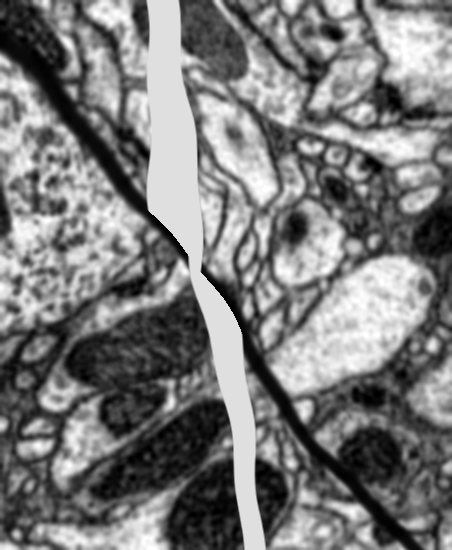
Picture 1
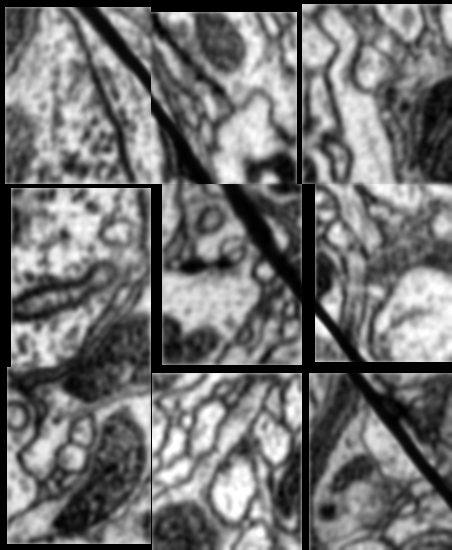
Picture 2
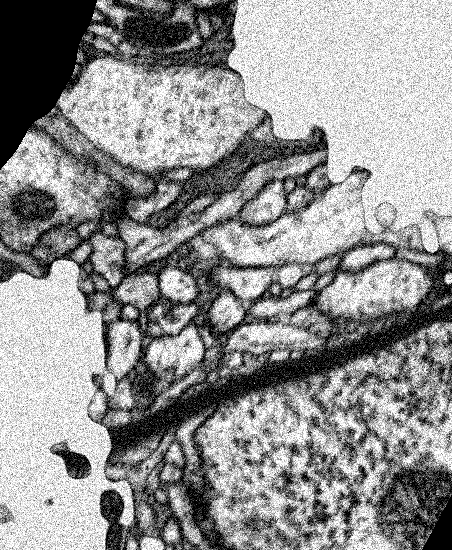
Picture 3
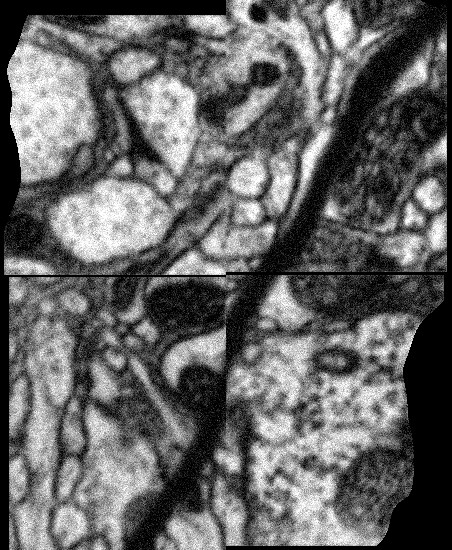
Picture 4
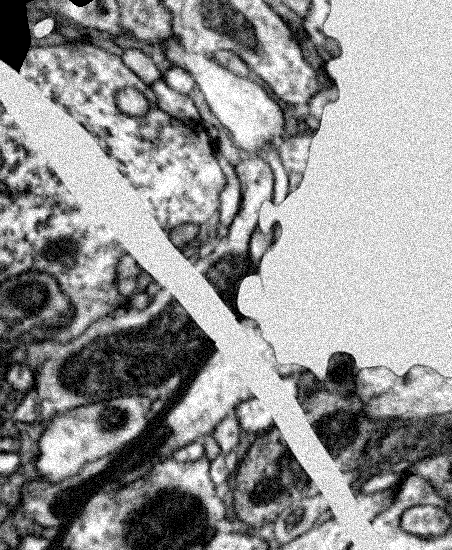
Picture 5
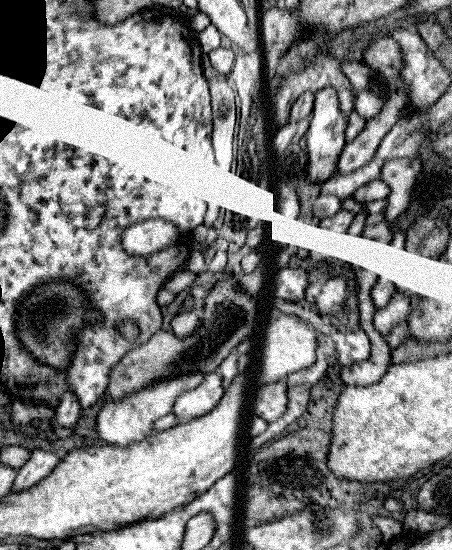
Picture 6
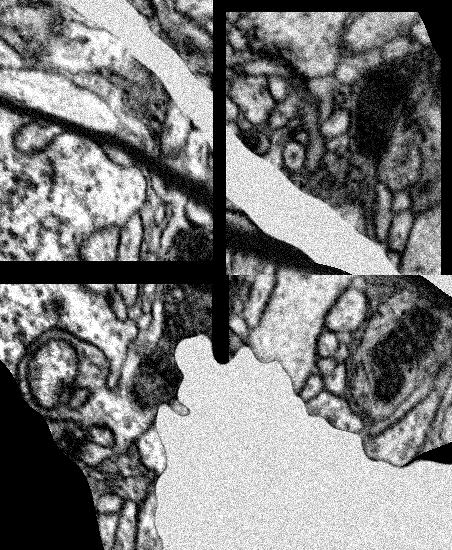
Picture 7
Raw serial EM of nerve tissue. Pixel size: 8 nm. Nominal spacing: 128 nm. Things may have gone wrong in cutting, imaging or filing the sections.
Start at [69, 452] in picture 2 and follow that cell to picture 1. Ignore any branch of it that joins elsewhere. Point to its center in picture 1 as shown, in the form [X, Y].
[27, 449]

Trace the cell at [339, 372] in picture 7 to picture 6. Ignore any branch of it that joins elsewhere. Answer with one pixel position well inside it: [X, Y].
[299, 382]

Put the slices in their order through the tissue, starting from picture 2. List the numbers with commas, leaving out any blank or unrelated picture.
2, 4, 1, 5, 7, 6, 3

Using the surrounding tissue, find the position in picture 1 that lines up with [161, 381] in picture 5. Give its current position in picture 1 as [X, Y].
[189, 354]

